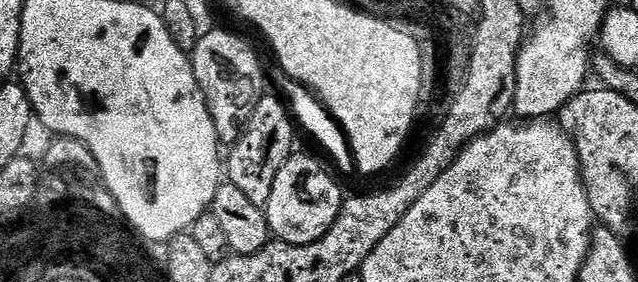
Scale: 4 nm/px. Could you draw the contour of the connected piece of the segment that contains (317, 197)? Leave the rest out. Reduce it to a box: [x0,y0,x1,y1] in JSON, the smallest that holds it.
[265,151,344,245]

